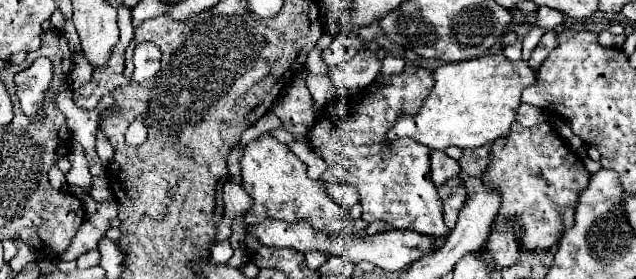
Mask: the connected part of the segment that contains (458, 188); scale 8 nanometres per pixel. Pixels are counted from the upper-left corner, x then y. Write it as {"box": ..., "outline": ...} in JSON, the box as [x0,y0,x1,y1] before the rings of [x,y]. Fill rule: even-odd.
{"box":[438,177,466,229],"outline":[[[452,177],[446,181],[446,185],[438,185],[438,195],[444,205],[444,223],[454,229],[456,217],[466,201],[466,187],[460,177]]]}

